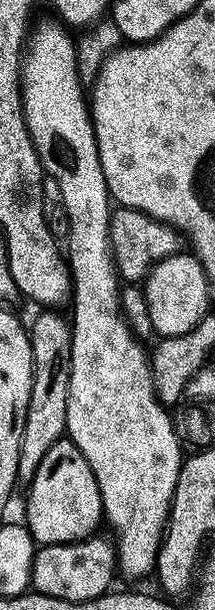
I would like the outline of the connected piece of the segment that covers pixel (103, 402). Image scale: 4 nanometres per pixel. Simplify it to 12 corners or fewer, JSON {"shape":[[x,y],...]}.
{"shape":[[26,39],[22,114],[66,213],[66,434],[121,577],[158,565],[184,461],[118,311],[76,42]]}

